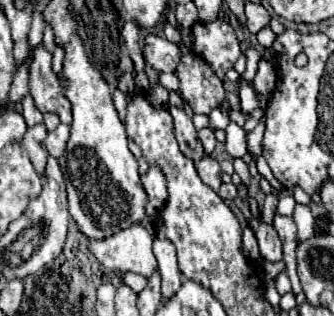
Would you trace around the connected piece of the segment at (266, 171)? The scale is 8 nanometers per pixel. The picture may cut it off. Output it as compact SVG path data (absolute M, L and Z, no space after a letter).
M261 155L255 157L255 161L257 161L257 171L259 171L259 173L261 173L261 175L263 175L263 177L265 177L265 179L275 187L275 189L283 189L283 185L281 185L281 183L271 175L271 169L267 167L267 161L265 161Z

